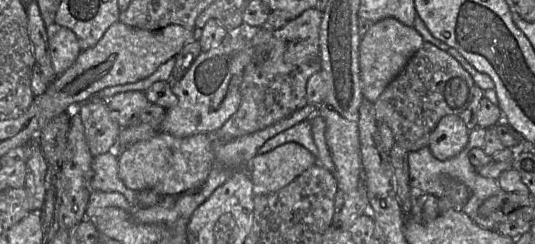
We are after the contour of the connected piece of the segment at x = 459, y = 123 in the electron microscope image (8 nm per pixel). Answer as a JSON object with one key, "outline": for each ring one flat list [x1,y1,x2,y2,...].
{"outline":[[446,115,431,133,428,148,439,160,453,158,467,146,469,133,460,116]]}

